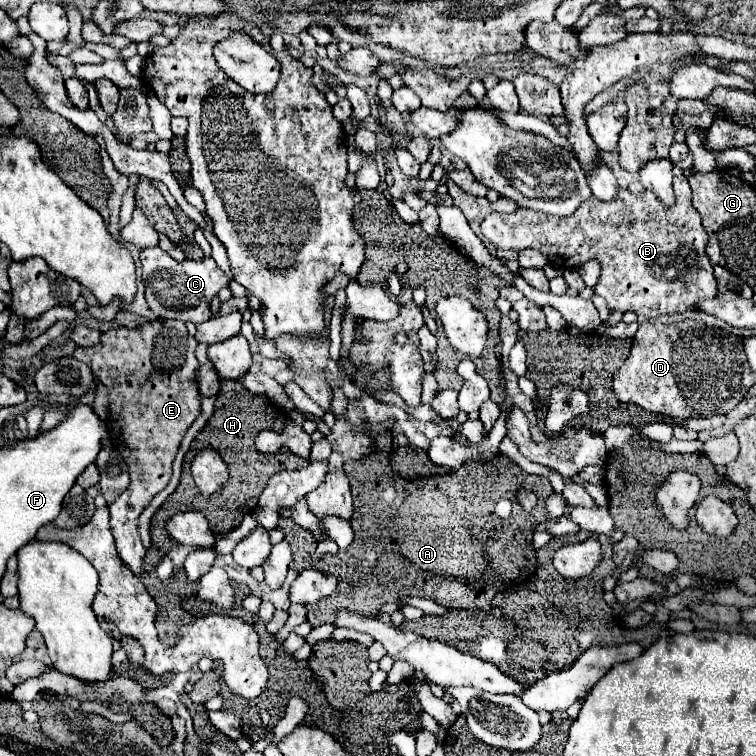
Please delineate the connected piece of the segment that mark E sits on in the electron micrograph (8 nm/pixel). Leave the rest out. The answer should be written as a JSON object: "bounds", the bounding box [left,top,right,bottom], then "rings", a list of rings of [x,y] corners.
{"bounds":[74,320,200,572],"rings":[[[154,320],[144,322],[132,330],[128,328],[110,328],[100,336],[100,344],[90,348],[76,348],[74,358],[88,364],[92,372],[98,376],[98,380],[106,386],[110,404],[108,404],[108,436],[112,446],[120,452],[128,466],[130,474],[130,486],[122,492],[122,496],[116,498],[114,504],[110,504],[110,524],[112,534],[116,540],[116,548],[120,558],[136,572],[144,572],[144,556],[146,548],[142,546],[140,534],[138,534],[138,518],[144,512],[144,508],[152,502],[152,498],[162,492],[172,476],[172,462],[180,448],[180,442],[188,430],[188,426],[198,418],[200,414],[200,394],[196,388],[196,368],[198,360],[194,356],[196,338],[188,334],[188,328],[184,322],[178,320]]]}

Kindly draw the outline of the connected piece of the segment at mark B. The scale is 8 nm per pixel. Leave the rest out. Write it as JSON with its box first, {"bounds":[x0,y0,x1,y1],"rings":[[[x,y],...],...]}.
{"bounds":[480,188,716,318],"rings":[[[620,188],[617,200],[604,202],[596,196],[590,196],[570,218],[548,216],[544,212],[532,212],[524,208],[518,208],[512,214],[492,212],[480,224],[480,232],[500,250],[534,248],[548,258],[548,264],[560,268],[578,268],[588,260],[598,260],[602,272],[596,284],[596,294],[606,298],[608,304],[618,312],[632,310],[640,318],[656,318],[664,314],[692,310],[692,304],[696,304],[696,300],[716,298],[716,280],[712,274],[712,264],[704,252],[708,234],[702,226],[700,214],[690,202],[690,192],[674,194],[676,204],[672,208],[666,208],[652,192],[632,194],[628,188]]]}

